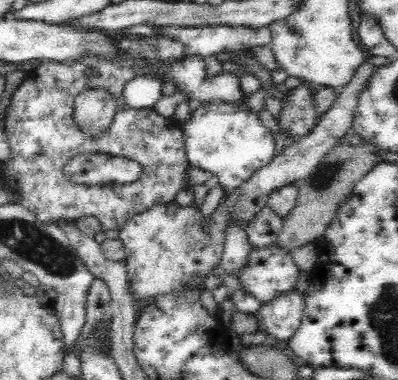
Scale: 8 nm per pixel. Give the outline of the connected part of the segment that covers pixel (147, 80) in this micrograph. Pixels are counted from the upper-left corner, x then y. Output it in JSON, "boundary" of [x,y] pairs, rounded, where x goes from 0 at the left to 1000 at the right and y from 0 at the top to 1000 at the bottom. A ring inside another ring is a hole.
{"boundary":[[[372,200],[334,203],[309,229],[314,268],[332,287],[384,284],[407,255],[407,216]]]}

